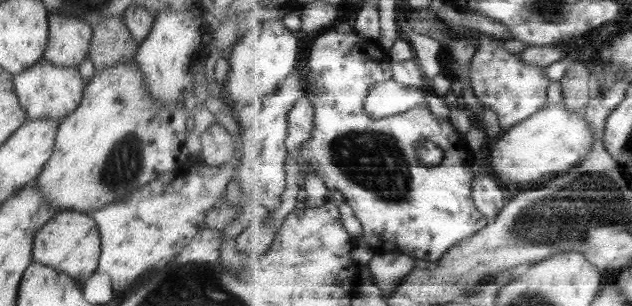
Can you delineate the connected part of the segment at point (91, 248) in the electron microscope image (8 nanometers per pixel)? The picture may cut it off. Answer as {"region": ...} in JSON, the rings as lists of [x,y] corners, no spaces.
{"region":[[[61,210],[47,220],[35,233],[32,243],[32,261],[49,266],[82,284],[96,271],[101,251],[99,230],[90,214],[75,210]]]}

